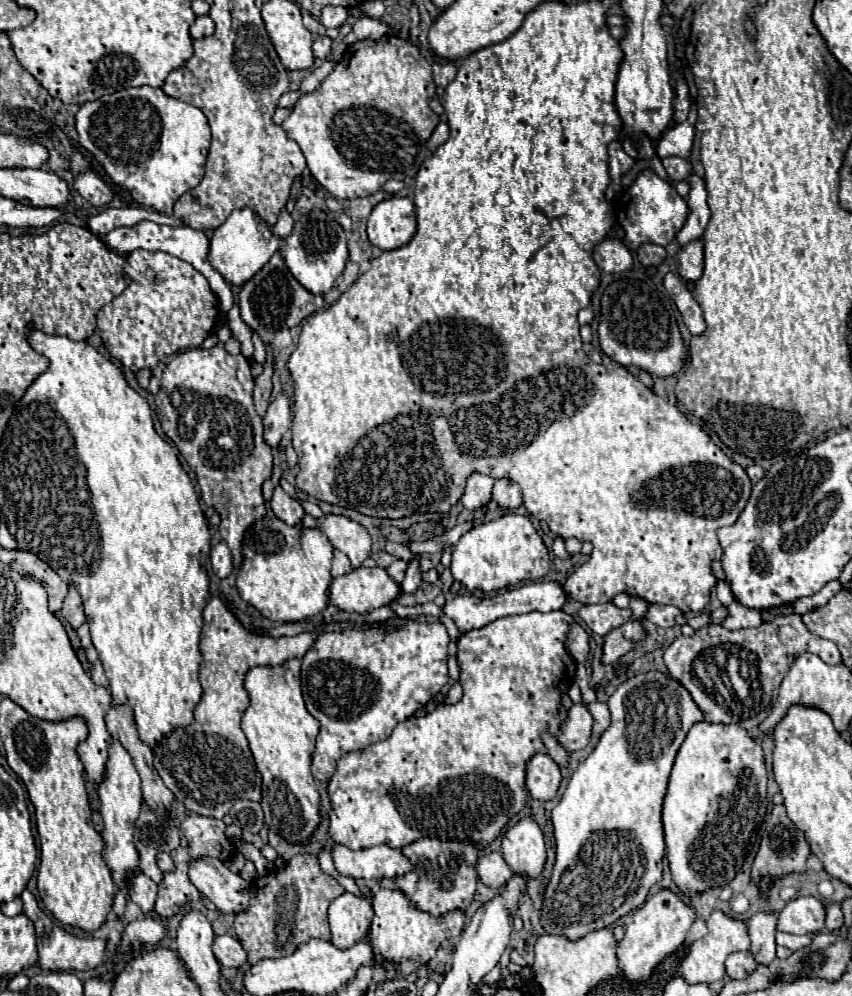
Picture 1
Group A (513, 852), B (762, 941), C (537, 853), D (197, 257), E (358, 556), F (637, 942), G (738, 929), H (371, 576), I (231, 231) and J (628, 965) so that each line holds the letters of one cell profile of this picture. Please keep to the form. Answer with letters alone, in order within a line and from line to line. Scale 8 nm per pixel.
A C
B
D
E
F J
G
H
I

